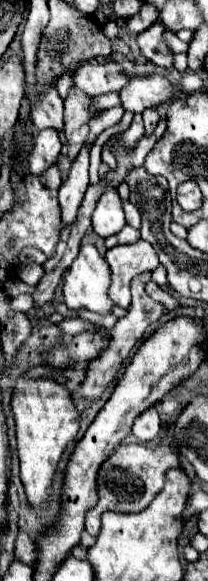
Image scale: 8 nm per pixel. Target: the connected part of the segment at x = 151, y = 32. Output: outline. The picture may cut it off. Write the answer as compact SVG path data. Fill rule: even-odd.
M158 18L154 22L154 26L150 26L138 36L138 46L140 52L154 64L164 68L174 66L174 52L172 48L164 42L164 32L166 32L166 24Z

